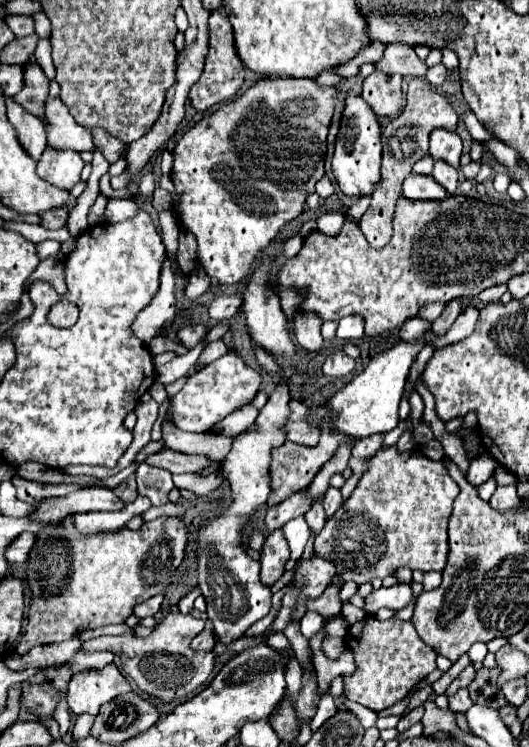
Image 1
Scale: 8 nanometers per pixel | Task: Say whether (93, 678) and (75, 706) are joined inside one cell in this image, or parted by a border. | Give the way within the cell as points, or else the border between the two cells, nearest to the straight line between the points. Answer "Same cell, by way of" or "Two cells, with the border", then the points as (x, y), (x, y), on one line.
Same cell, by way of (89, 692)

